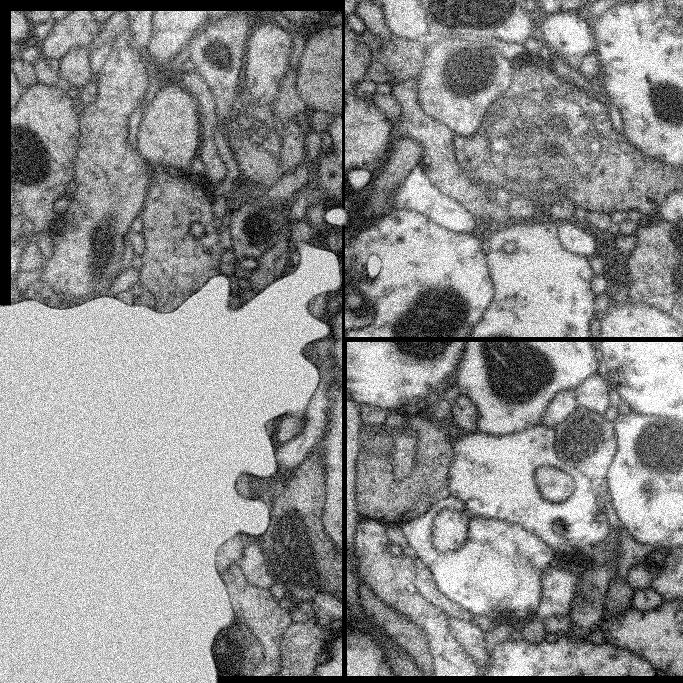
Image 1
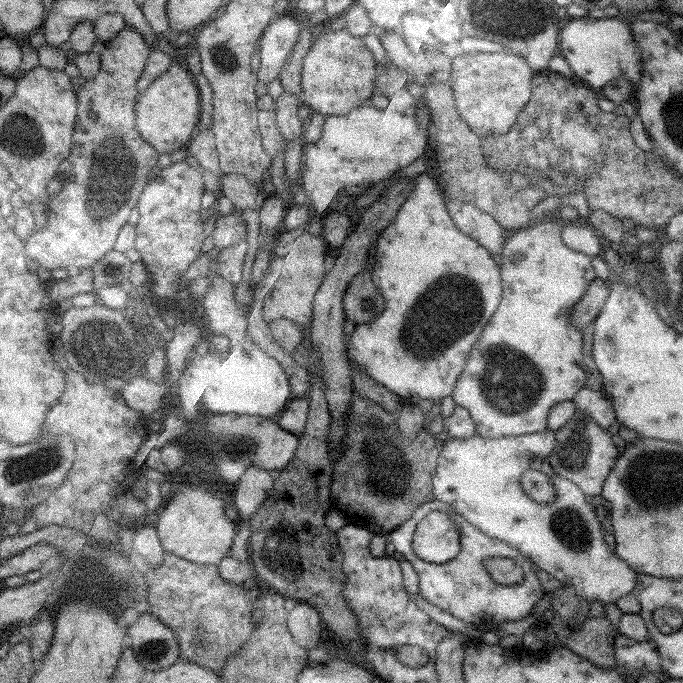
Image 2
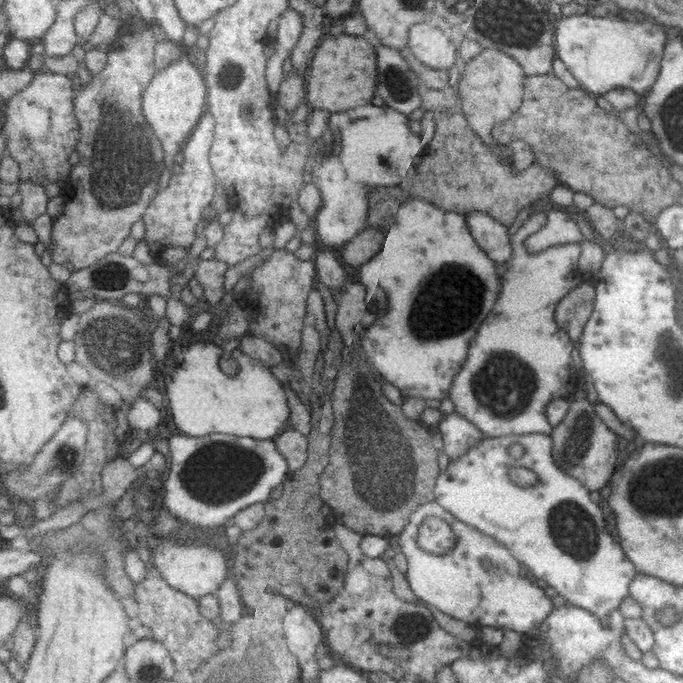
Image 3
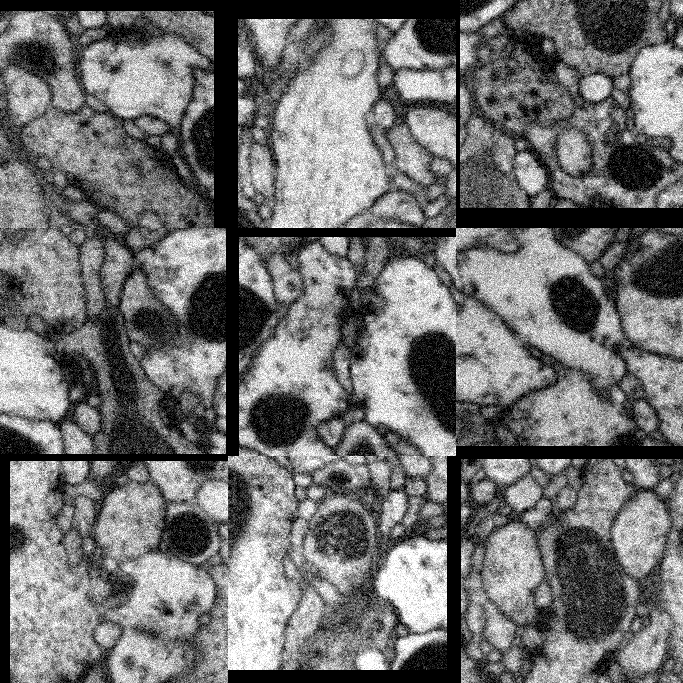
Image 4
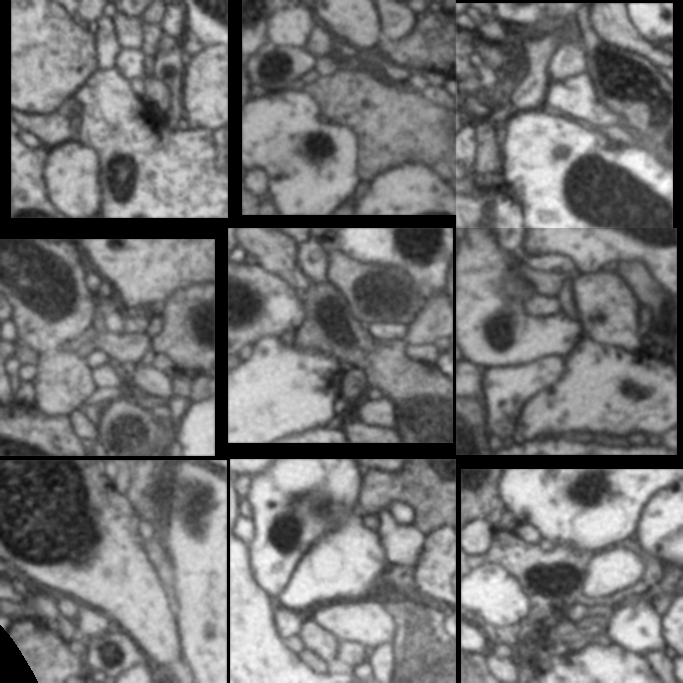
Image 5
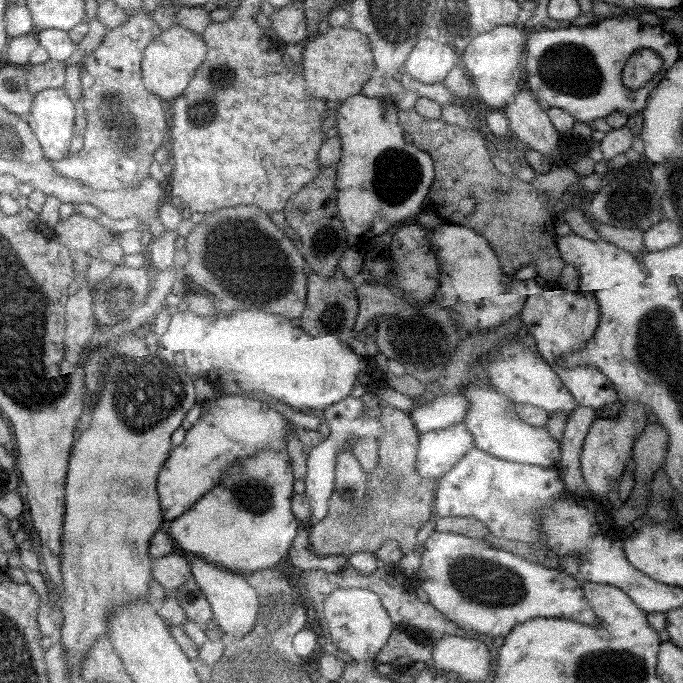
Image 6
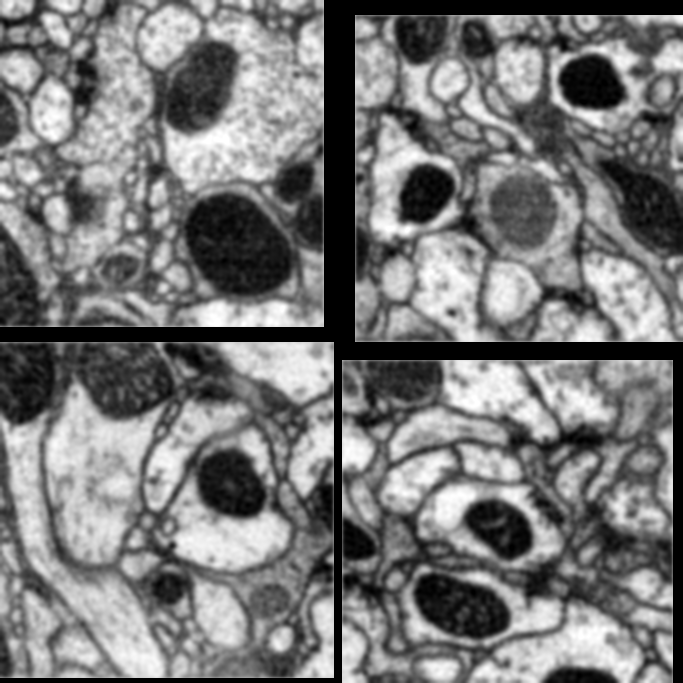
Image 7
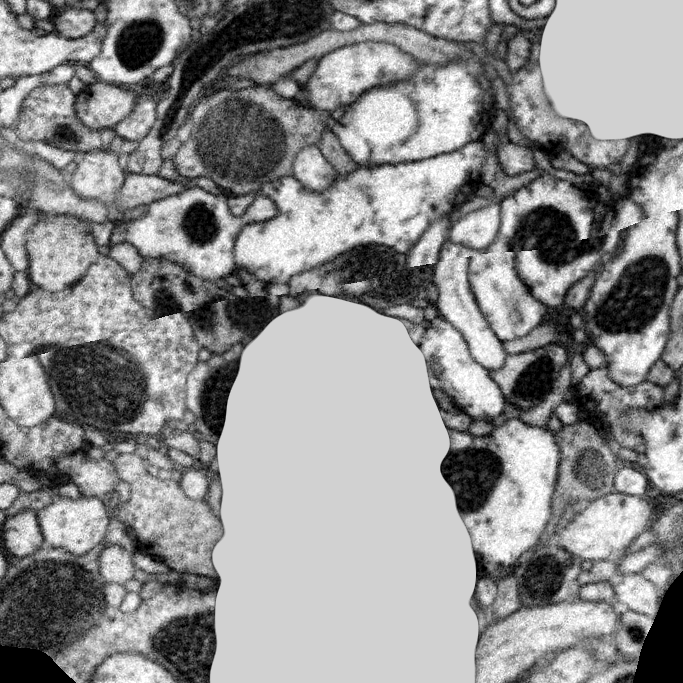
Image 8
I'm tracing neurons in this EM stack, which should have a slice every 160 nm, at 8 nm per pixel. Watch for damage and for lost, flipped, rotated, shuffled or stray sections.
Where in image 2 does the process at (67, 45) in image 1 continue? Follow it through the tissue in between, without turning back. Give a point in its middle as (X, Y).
(89, 5)

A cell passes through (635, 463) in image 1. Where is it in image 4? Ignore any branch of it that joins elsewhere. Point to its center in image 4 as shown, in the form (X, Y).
(673, 296)

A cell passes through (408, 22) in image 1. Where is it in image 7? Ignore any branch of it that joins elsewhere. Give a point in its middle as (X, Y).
(451, 78)

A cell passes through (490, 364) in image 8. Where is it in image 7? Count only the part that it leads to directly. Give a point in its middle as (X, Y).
(435, 426)

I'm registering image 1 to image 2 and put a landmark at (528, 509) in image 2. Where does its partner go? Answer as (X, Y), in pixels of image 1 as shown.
(538, 500)

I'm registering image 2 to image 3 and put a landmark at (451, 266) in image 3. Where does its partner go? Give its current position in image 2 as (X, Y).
(454, 267)

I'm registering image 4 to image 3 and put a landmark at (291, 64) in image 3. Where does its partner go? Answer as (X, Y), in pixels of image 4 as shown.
(78, 511)

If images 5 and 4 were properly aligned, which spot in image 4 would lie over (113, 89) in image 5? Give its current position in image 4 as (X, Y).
(46, 470)

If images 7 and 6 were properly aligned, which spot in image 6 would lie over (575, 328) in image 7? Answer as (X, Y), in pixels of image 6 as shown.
(574, 312)

